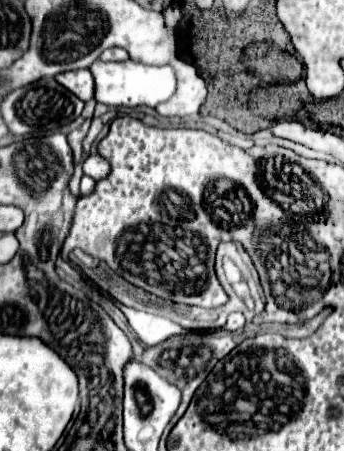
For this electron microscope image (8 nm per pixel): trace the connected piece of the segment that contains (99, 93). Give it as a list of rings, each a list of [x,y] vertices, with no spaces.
[[[96,60],[90,66],[96,82],[96,100],[108,106],[150,106],[156,108],[158,104],[172,98],[176,92],[176,72],[172,66],[146,66],[134,60],[126,62],[102,62]]]

